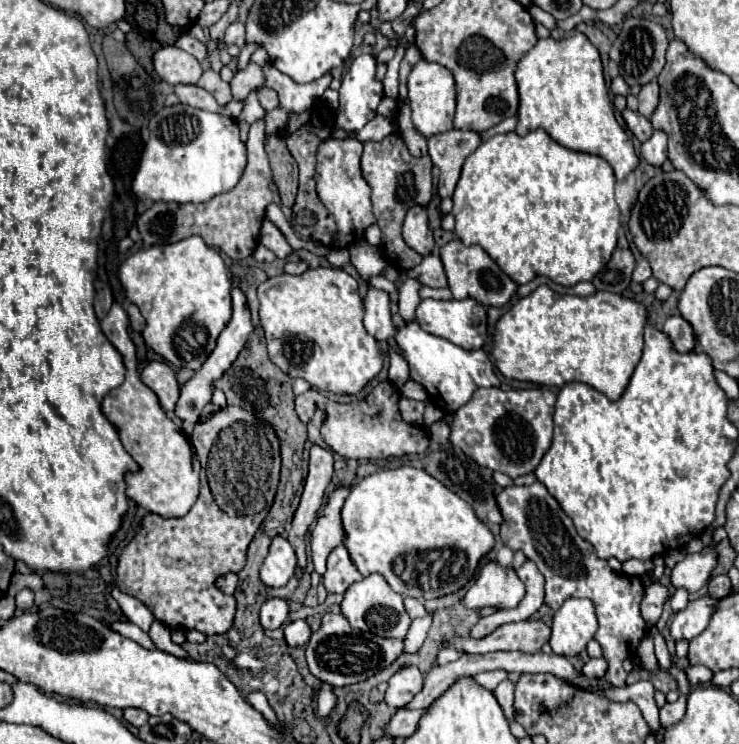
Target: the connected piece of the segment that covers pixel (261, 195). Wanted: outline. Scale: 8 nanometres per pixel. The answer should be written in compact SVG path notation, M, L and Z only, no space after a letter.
M257 119L249 129L247 169L243 173L243 179L229 193L221 193L213 197L211 201L199 203L199 205L165 203L165 201L151 203L149 209L137 219L137 227L143 237L143 243L165 245L165 243L181 241L183 237L201 235L203 241L207 241L207 245L219 247L231 259L239 261L249 257L259 243L259 227L265 217L265 209L273 201L273 193L269 189L269 185L273 183L273 175L265 155L263 139L265 139L265 119Z

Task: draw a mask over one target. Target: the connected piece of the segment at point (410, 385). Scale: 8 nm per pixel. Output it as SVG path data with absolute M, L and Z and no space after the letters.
M411 379L401 387L401 395L409 397L409 399L415 399L415 401L427 401L429 399L423 385L419 385L419 383L411 381Z

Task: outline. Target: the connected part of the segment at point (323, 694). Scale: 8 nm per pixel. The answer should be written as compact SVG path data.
M321 683L319 687L319 707L317 707L317 717L319 719L327 719L327 715L331 713L331 709L335 707L337 695L335 689L329 683Z

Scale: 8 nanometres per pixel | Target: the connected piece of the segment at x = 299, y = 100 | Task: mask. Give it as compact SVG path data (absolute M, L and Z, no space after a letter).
M271 63L263 67L263 75L265 75L265 85L277 91L279 107L285 113L309 111L311 105L315 105L323 97L325 89L331 83L331 75L323 75L319 81L299 85L291 77L279 73Z

